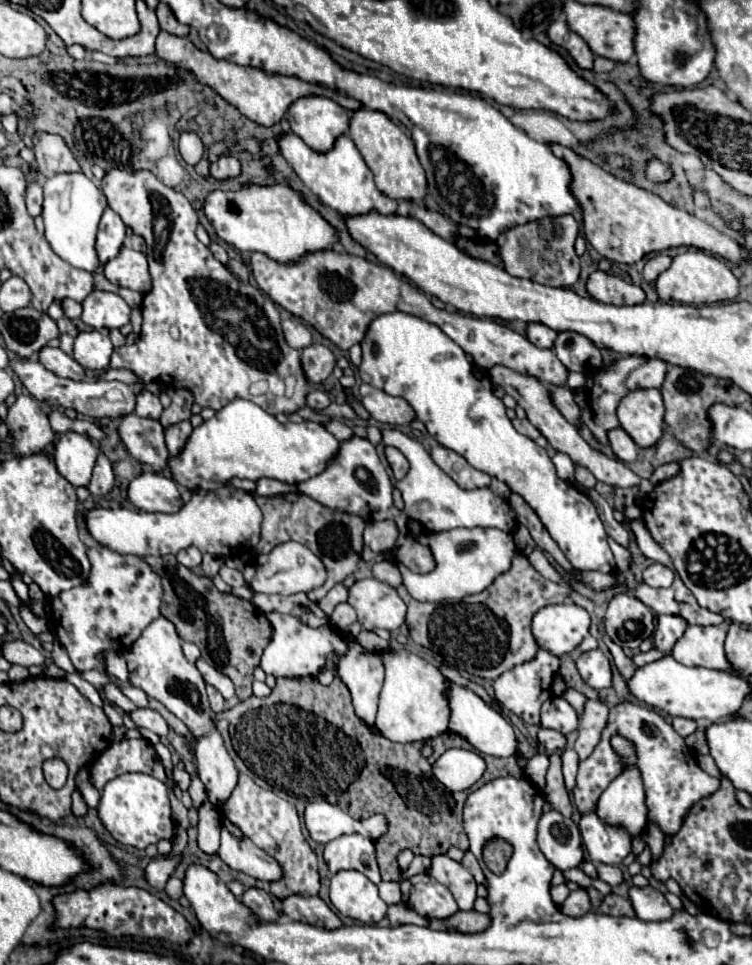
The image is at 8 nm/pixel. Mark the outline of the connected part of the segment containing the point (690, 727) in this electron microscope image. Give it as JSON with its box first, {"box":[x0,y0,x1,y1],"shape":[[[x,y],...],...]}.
{"box":[671,717,697,737],"shape":[[[675,717],[675,719],[671,721],[671,725],[673,725],[673,729],[675,729],[681,737],[687,737],[687,735],[691,735],[691,733],[697,729],[697,725],[695,725],[691,719],[683,719],[683,717]]]}

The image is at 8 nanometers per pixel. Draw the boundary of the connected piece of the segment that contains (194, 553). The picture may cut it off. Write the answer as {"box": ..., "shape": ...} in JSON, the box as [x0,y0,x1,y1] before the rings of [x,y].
{"box":[177,547,201,567],"shape":[[[187,547],[187,549],[181,549],[179,553],[177,553],[177,561],[181,563],[181,565],[185,565],[185,567],[197,567],[197,565],[201,565],[201,551],[199,549],[195,549],[195,547]]]}

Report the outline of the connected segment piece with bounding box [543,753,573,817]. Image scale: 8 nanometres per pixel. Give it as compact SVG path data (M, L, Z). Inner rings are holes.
M551 753L549 755L551 765L547 769L547 785L543 789L545 799L551 803L551 807L555 811L559 811L565 817L571 817L571 803L569 803L569 795L563 783L563 773L561 773L561 755L559 753Z

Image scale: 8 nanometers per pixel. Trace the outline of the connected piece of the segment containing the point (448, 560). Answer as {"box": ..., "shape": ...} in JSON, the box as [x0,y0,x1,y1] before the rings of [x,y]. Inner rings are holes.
{"box":[399,529,519,601],"shape":[[[451,529],[445,533],[427,533],[425,545],[429,545],[435,569],[427,575],[417,575],[407,567],[399,567],[403,575],[403,585],[409,595],[417,601],[443,601],[455,599],[461,601],[467,595],[485,591],[495,577],[511,569],[513,557],[519,553],[513,533],[505,533],[501,529]]]}

